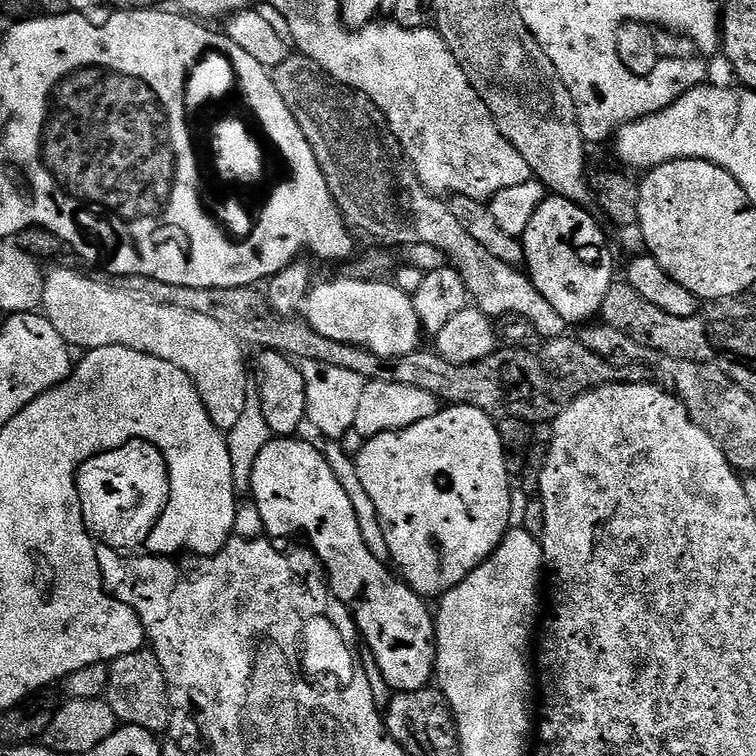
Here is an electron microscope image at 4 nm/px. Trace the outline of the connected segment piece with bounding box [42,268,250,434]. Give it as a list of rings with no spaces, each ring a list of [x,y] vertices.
[[[56,268],[47,273],[44,282],[43,315],[48,317],[54,330],[62,334],[67,344],[79,345],[86,349],[102,346],[126,346],[130,350],[138,350],[142,354],[150,354],[154,358],[162,358],[162,362],[170,362],[178,366],[194,382],[198,394],[202,398],[202,406],[206,406],[206,414],[210,414],[210,422],[219,432],[228,433],[234,430],[242,410],[246,410],[246,390],[250,383],[248,368],[244,365],[244,352],[240,341],[226,330],[219,322],[213,322],[202,314],[189,314],[187,310],[174,310],[174,306],[158,306],[154,302],[144,300],[141,296],[126,294],[113,288],[111,283],[99,284],[72,268]]]

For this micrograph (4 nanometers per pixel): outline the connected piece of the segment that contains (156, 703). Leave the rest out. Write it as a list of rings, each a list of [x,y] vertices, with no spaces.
[[[141,650],[111,661],[108,670],[108,691],[106,693],[106,699],[110,710],[114,710],[116,719],[121,725],[133,724],[153,734],[167,733],[170,722],[172,721],[172,703],[168,697],[166,674],[162,674],[162,666],[152,651]]]

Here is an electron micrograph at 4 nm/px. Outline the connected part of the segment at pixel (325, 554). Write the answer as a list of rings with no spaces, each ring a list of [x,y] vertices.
[[[273,438],[269,440],[266,446],[262,446],[262,454],[258,454],[258,462],[254,462],[254,474],[252,475],[252,494],[251,499],[258,506],[258,510],[262,510],[262,522],[264,523],[265,533],[269,537],[276,536],[292,536],[295,532],[305,532],[308,535],[311,551],[315,552],[320,563],[324,566],[324,571],[328,578],[328,587],[331,588],[333,596],[342,601],[350,610],[352,621],[356,623],[356,631],[359,639],[368,643],[368,648],[372,651],[372,656],[376,659],[376,664],[380,667],[380,676],[386,683],[392,687],[393,693],[398,692],[417,692],[423,688],[429,687],[433,683],[434,673],[436,670],[436,626],[434,623],[433,613],[428,612],[425,597],[418,595],[410,587],[404,583],[403,579],[385,561],[374,558],[374,554],[370,554],[370,546],[366,546],[365,540],[362,539],[362,530],[358,530],[358,518],[354,514],[354,506],[350,502],[350,498],[346,498],[346,490],[342,490],[342,486],[338,482],[338,478],[334,478],[334,470],[330,470],[330,462],[326,462],[323,451],[319,447],[315,448],[312,444],[307,444],[301,438]]]

